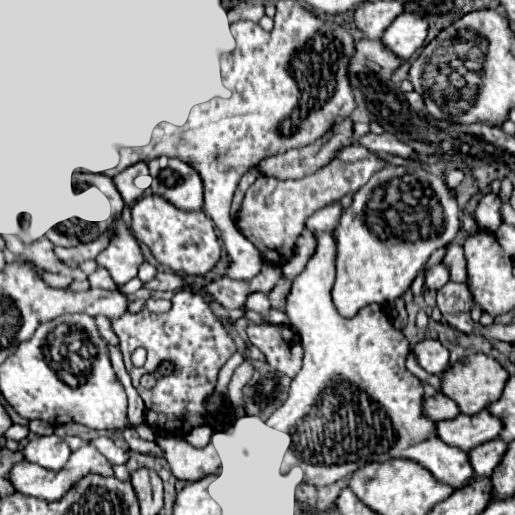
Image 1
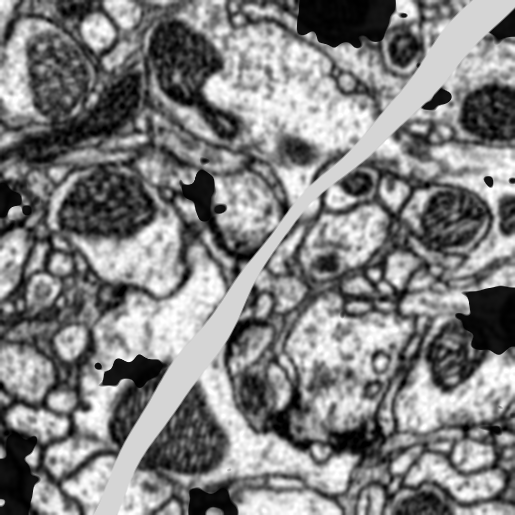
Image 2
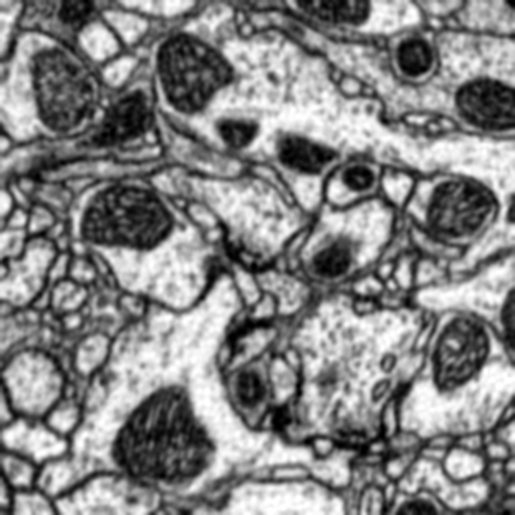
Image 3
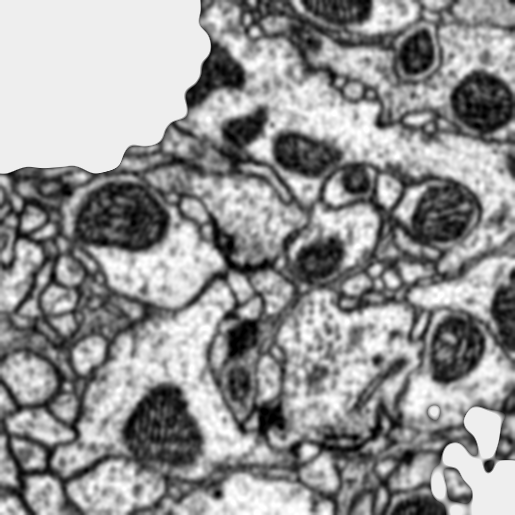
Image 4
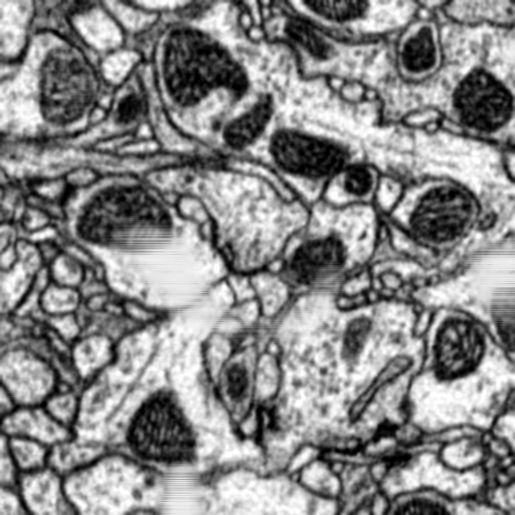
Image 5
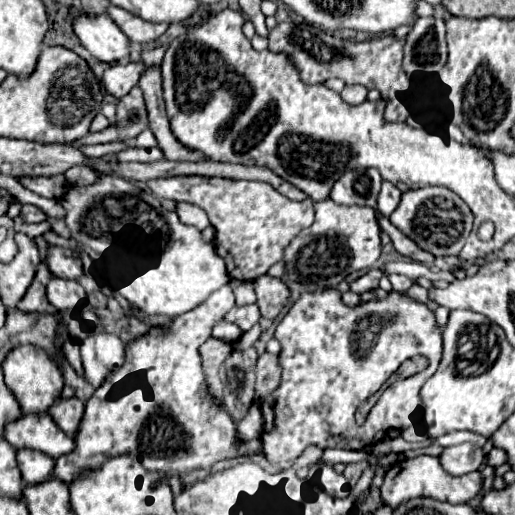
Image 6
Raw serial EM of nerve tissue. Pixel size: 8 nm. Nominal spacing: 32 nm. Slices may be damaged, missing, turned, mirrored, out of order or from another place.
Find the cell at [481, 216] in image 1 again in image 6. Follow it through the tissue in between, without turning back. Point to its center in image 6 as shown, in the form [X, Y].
[31, 215]

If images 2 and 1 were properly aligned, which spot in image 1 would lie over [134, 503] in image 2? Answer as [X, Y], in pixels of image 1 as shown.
[390, 496]

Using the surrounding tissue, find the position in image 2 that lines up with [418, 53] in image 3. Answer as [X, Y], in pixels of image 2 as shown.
[409, 43]

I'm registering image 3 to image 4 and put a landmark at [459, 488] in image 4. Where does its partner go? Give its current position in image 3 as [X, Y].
[454, 498]

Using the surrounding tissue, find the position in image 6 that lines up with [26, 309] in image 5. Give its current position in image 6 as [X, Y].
[32, 301]

